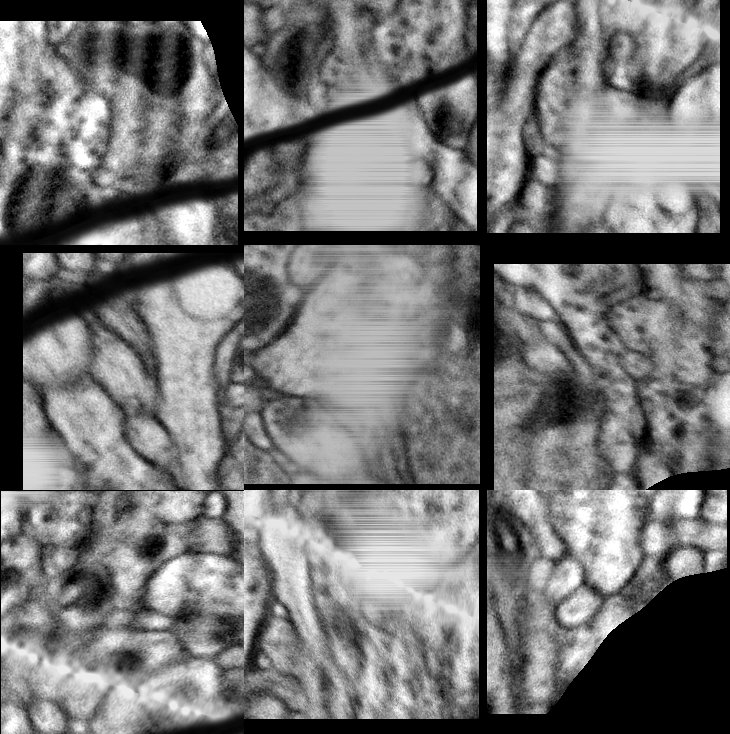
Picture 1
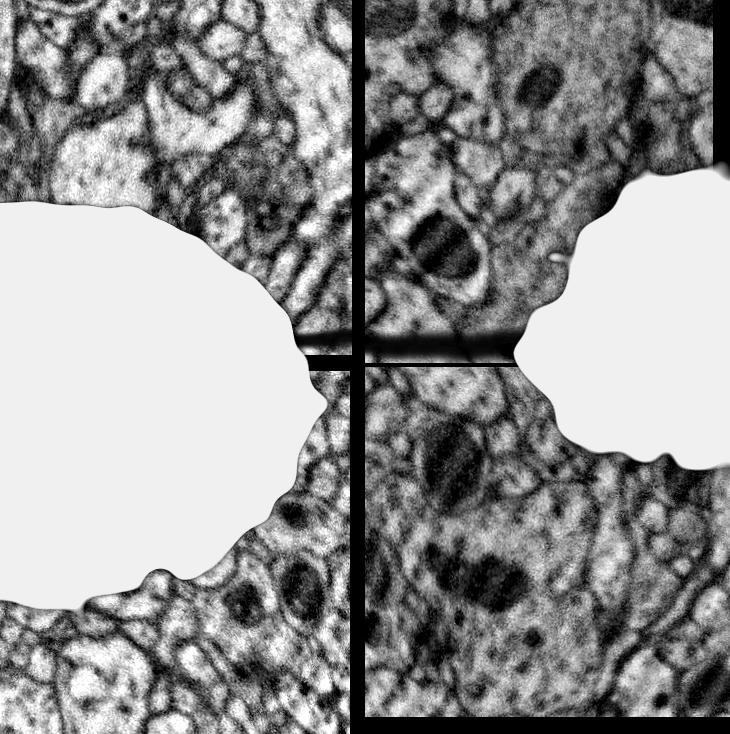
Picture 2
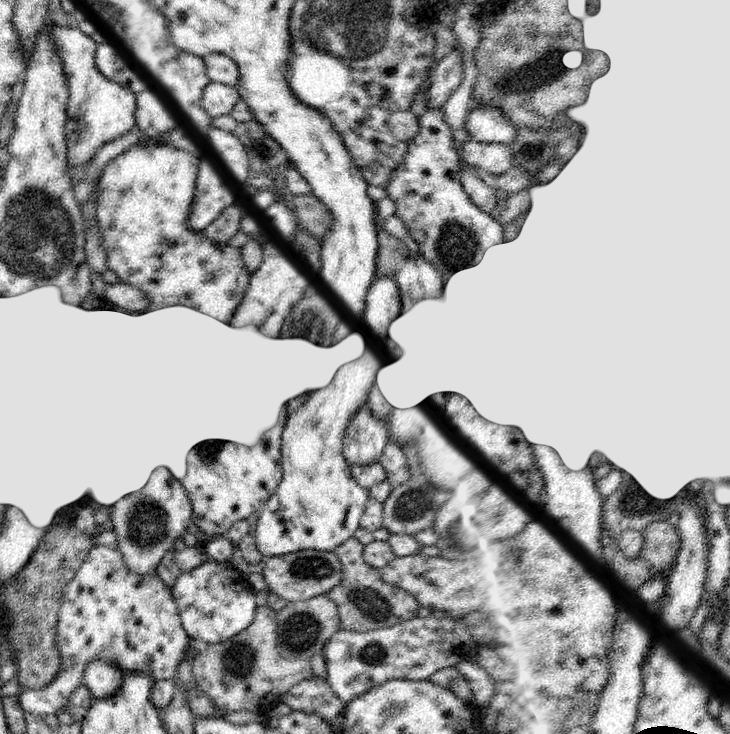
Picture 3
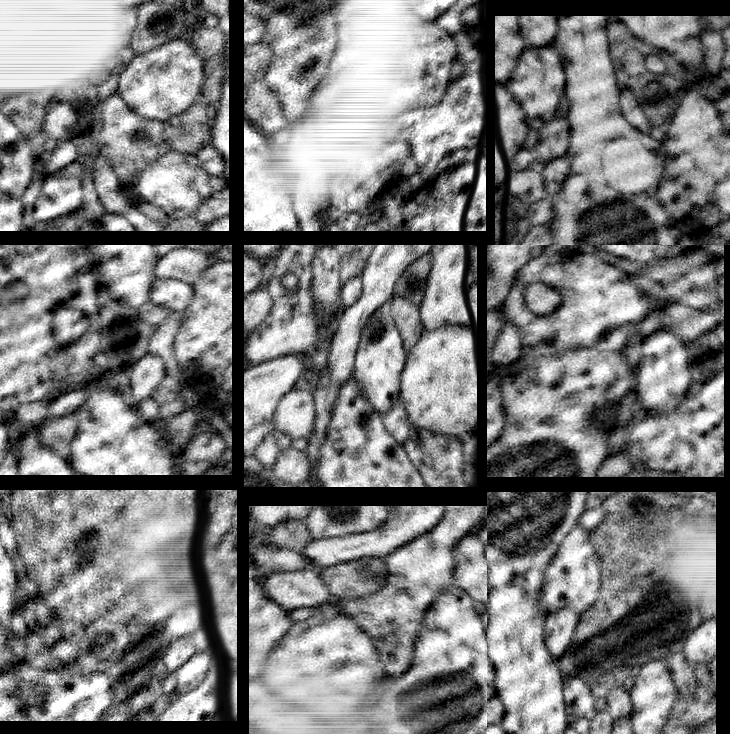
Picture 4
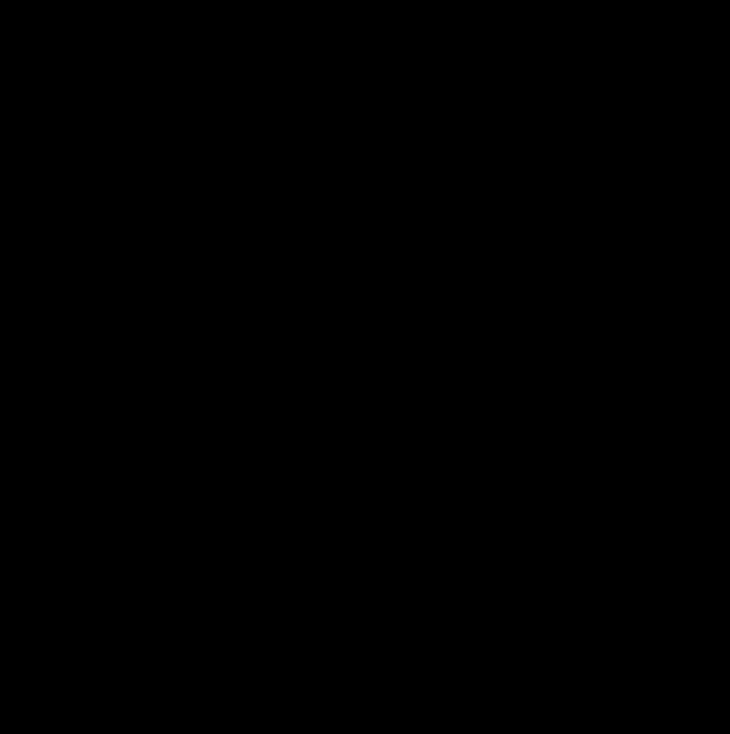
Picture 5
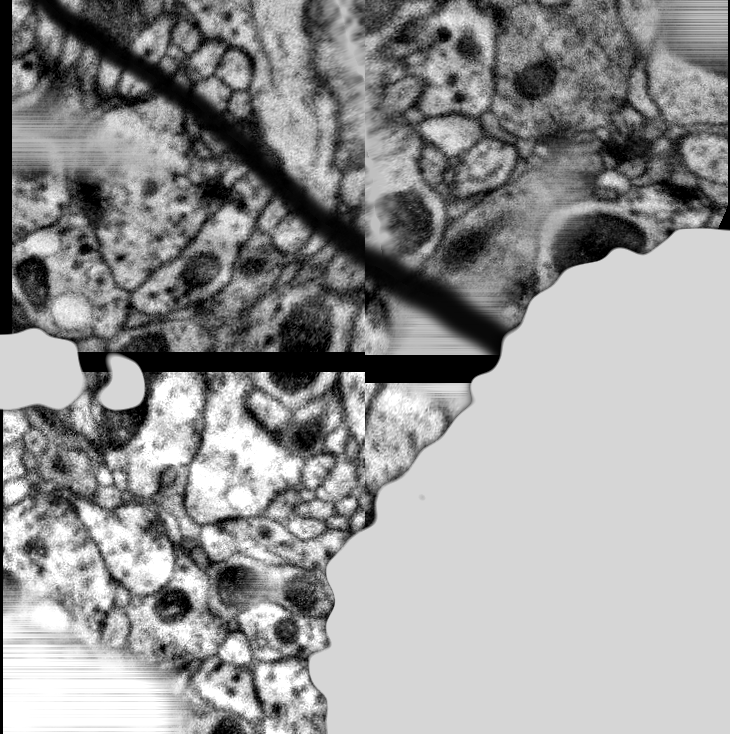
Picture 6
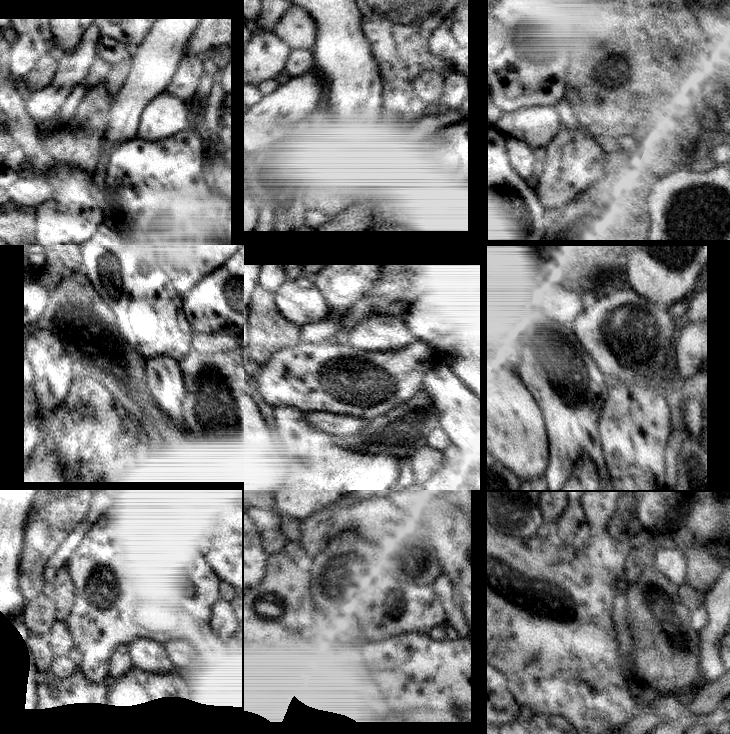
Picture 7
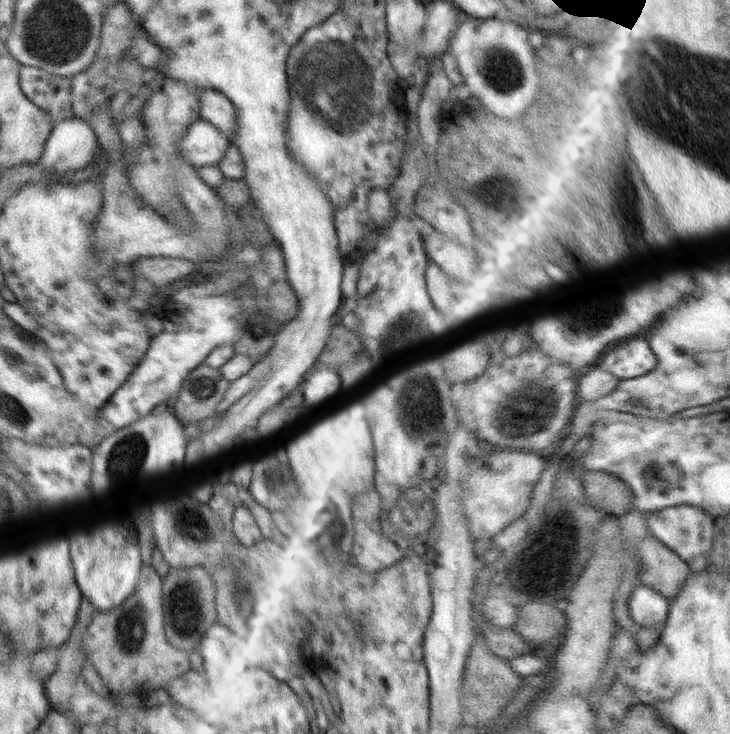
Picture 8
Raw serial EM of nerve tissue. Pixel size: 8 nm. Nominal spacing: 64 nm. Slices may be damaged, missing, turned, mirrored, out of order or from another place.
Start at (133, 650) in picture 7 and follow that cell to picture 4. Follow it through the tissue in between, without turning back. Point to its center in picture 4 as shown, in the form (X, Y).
(558, 631)

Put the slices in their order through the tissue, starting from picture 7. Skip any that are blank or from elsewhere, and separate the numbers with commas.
7, 6, 2, 8, 3, 1, 4

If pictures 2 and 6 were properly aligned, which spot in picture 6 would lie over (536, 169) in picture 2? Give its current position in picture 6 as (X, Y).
(514, 148)

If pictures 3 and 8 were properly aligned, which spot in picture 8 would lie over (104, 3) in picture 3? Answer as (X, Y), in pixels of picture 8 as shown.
(70, 1)

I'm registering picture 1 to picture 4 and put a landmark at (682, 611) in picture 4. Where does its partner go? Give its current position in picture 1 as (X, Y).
(187, 57)

